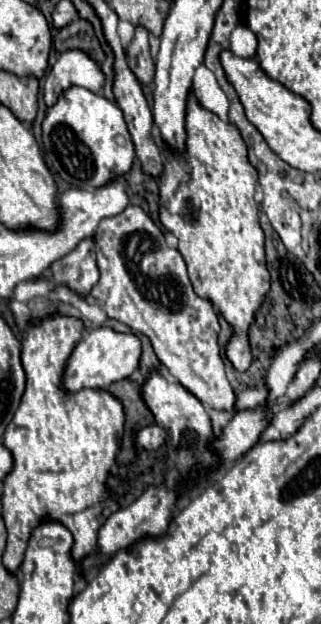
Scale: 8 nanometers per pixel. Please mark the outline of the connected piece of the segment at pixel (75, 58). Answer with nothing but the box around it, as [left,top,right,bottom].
[44,49,106,107]

